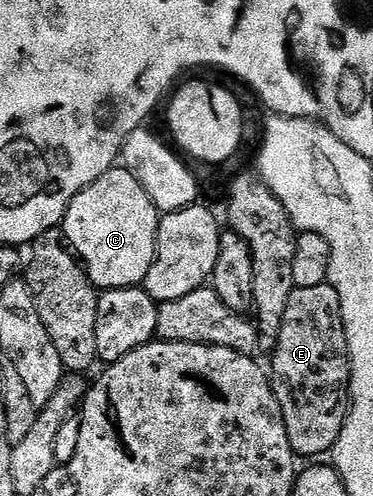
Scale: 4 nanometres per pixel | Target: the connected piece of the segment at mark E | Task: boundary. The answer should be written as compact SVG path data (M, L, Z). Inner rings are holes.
M324 282L308 288L292 287L285 302L277 346L270 356L271 393L279 404L283 429L289 438L292 452L299 458L323 456L326 452L328 455L334 449L347 421L347 409L351 407L351 361L347 358L347 339L343 333L343 318L339 315L339 299L330 284Z

